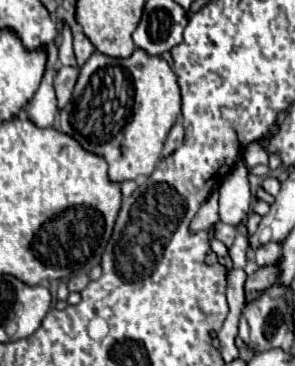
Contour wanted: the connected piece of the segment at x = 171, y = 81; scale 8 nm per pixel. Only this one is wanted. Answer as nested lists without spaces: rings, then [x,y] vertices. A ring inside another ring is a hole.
[[[135,49],[127,59],[107,57],[103,53],[93,53],[89,61],[81,67],[77,87],[73,91],[73,101],[69,101],[61,113],[61,131],[73,137],[85,151],[103,157],[109,165],[109,179],[113,183],[133,181],[141,175],[151,175],[153,167],[161,157],[161,149],[171,125],[181,113],[181,95],[177,85],[177,75],[171,71],[163,57],[153,57],[143,49]]]

